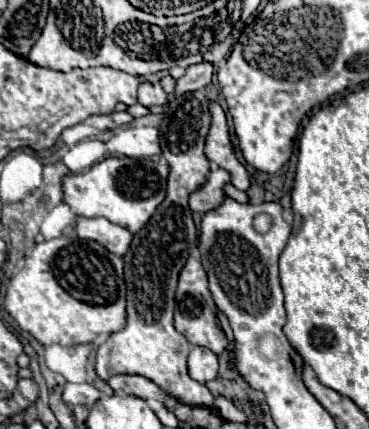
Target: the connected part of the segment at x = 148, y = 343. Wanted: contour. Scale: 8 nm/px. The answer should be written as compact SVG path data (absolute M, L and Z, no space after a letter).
M193 91L181 97L171 97L161 125L161 151L171 165L167 181L167 197L157 207L155 217L145 229L135 233L125 259L127 283L127 325L109 335L97 351L97 375L109 381L115 375L143 375L161 389L181 399L187 405L213 405L211 391L189 377L187 357L191 343L175 329L173 309L179 273L189 259L189 247L199 245L199 235L189 209L189 195L207 183L209 159L205 157L205 139L211 129L209 99L203 91Z

